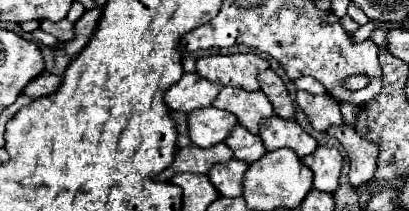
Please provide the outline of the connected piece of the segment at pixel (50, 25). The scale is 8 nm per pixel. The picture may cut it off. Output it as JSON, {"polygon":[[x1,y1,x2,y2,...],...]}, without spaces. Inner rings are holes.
{"polygon":[[63,19,63,21,59,21,59,23,41,21,41,29,43,29,45,33,55,35,59,41,69,41,69,39,73,39,73,23,69,23,67,19]]}

